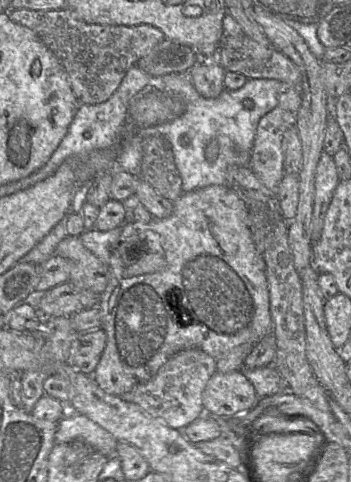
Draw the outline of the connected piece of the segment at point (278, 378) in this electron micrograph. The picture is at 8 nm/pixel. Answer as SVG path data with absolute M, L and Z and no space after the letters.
M274 366L240 370L253 385L258 398L273 395L292 394L292 389Z

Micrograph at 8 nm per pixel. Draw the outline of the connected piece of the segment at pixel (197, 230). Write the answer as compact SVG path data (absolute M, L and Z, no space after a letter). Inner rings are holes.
M210 185L190 192L183 192L180 197L173 202L171 214L165 218L159 219L152 216L151 220L147 223L123 222L121 225L107 231L99 231L95 228L91 228L84 230L83 233L79 235L84 247L106 264L109 273L108 284L105 290L100 294L100 301L96 305L101 310L101 328L106 333L106 345L94 373L90 375L102 390L112 395L122 396L131 391L138 384L150 380L170 357L181 350L190 348L200 349L216 360L220 358L223 353L227 353L236 346L244 343L256 344L265 336L273 333L266 264L262 255L256 249L251 232L247 226L247 218L247 206L232 189L227 185ZM150 253L163 254L166 260L165 268L156 273L129 276L129 266L135 263L140 255L142 257Z

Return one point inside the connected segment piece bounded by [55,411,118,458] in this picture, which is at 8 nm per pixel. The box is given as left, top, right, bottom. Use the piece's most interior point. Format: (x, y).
(73, 427)

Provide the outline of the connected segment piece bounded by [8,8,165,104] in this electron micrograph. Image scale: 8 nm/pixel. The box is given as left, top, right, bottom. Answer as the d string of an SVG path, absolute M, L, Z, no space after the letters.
M70 9L8 12L10 19L31 29L65 68L78 102L98 104L109 99L126 72L164 38L163 32L150 24L137 26L87 23Z

